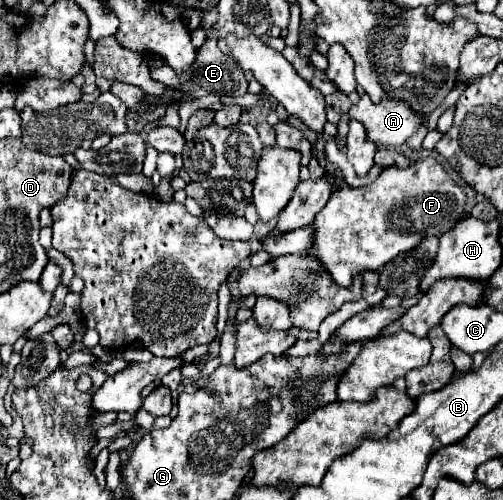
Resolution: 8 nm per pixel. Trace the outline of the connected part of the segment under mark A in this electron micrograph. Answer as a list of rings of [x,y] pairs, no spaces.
[[[361,95],[359,103],[349,109],[349,117],[361,121],[367,137],[383,147],[403,145],[421,127],[421,111],[413,111],[409,103],[397,99],[373,103],[369,95]]]

